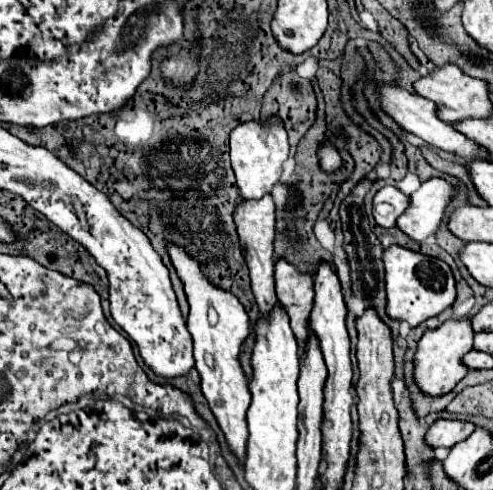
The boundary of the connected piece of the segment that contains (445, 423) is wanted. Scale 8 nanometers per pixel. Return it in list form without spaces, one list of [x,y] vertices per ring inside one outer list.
[[[437,418],[429,428],[425,440],[433,448],[437,446],[455,446],[463,438],[467,438],[475,430],[475,424],[469,420],[451,420],[451,418]]]

